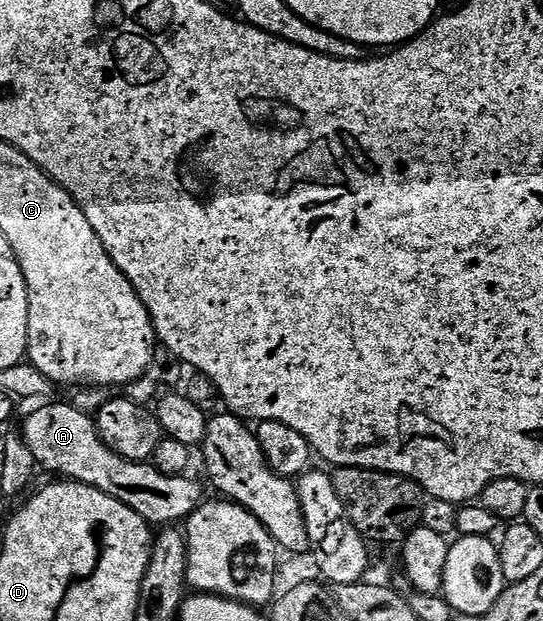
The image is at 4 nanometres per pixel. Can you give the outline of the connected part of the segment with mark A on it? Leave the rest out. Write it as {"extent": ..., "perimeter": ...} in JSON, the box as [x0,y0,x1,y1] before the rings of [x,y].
{"extent":[20,403,203,525],"perimeter":[[[50,403],[34,411],[26,419],[26,428],[20,433],[28,448],[32,449],[37,466],[55,471],[55,476],[66,481],[83,483],[116,497],[131,507],[151,525],[178,525],[186,521],[203,502],[202,487],[194,479],[183,475],[160,473],[153,462],[126,460],[117,455],[103,441],[97,422],[70,403]]]}

